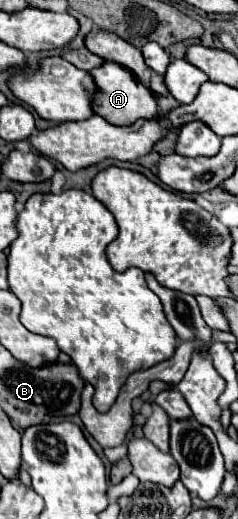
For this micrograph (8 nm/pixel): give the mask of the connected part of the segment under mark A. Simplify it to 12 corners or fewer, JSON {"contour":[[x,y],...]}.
{"contour":[[104,61],[90,71],[94,113],[132,125],[158,113],[130,71]]}

